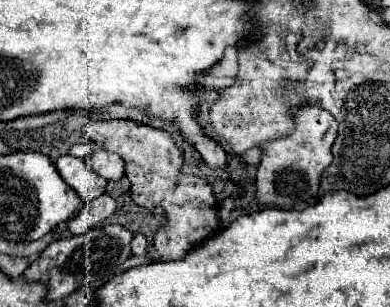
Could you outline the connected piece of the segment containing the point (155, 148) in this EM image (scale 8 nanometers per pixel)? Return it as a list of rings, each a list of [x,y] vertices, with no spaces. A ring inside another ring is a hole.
[[[118,119],[118,121],[90,121],[86,139],[106,151],[112,151],[122,157],[124,173],[130,179],[130,197],[134,203],[144,205],[148,209],[156,207],[156,189],[160,185],[172,185],[176,177],[180,177],[182,169],[182,153],[172,141],[170,133],[152,129],[134,121]]]

